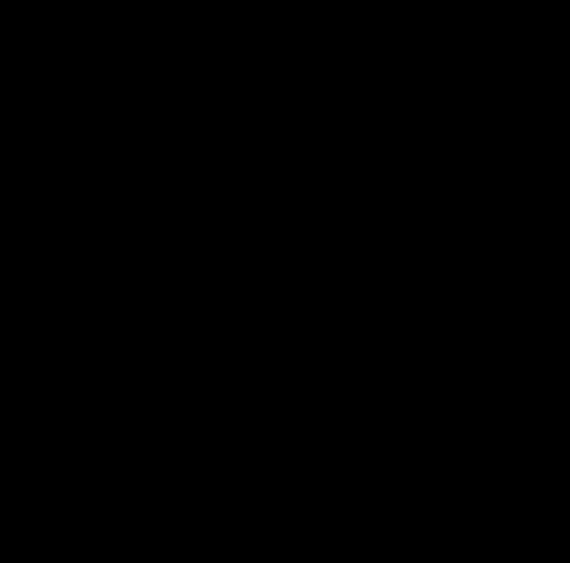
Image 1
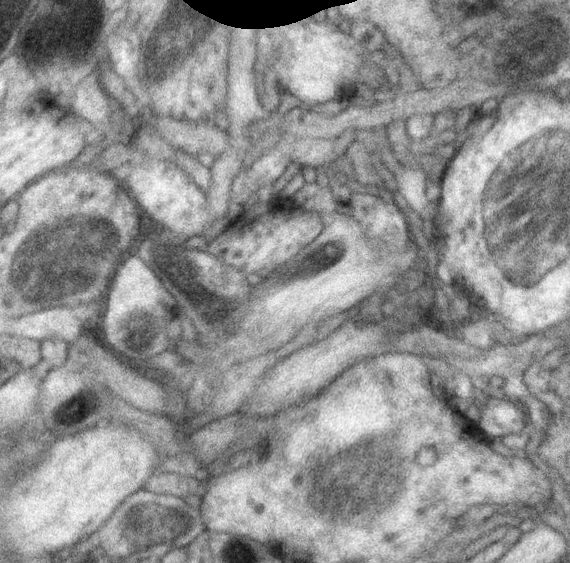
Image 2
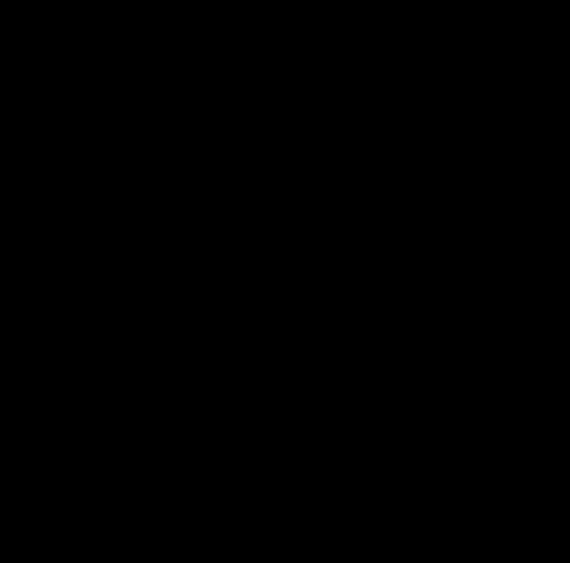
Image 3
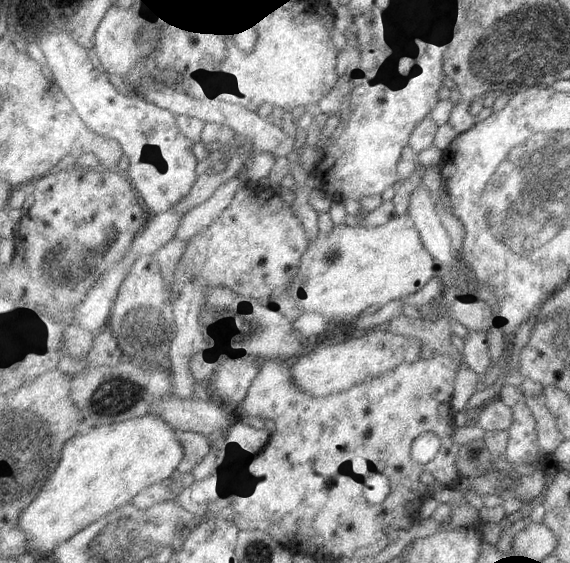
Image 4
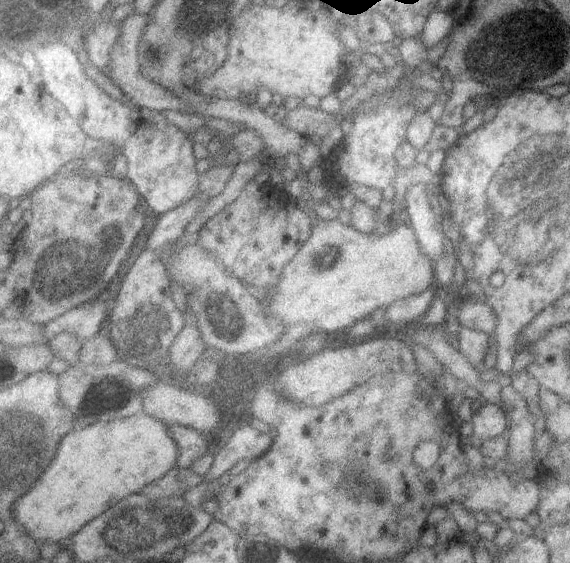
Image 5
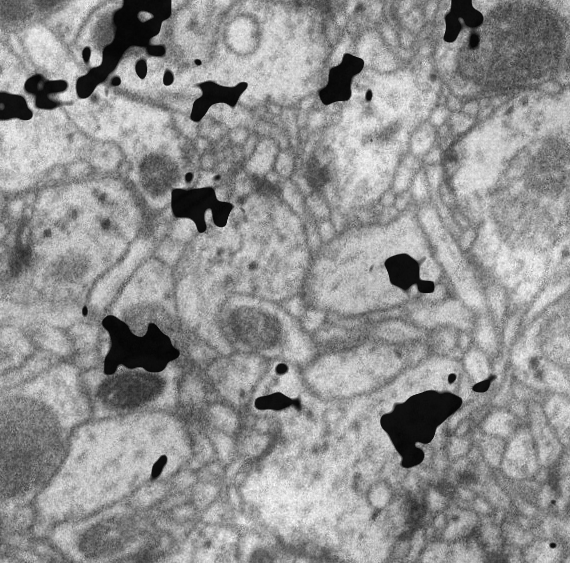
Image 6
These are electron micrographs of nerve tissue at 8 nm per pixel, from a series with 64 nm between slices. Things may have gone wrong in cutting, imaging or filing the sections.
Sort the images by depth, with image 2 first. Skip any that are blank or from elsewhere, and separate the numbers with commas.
2, 5, 4, 6

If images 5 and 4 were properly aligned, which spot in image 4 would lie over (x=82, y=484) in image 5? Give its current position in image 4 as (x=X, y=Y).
(x=78, y=494)

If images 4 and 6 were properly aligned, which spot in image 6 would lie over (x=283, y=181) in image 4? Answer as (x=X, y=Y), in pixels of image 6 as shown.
(x=285, y=176)

